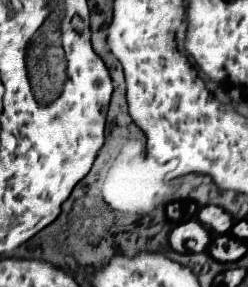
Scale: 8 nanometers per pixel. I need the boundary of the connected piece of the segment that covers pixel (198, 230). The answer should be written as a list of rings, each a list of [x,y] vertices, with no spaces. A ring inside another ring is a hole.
[[[186,221],[170,233],[170,245],[178,253],[202,253],[212,241],[212,231],[200,221]]]

